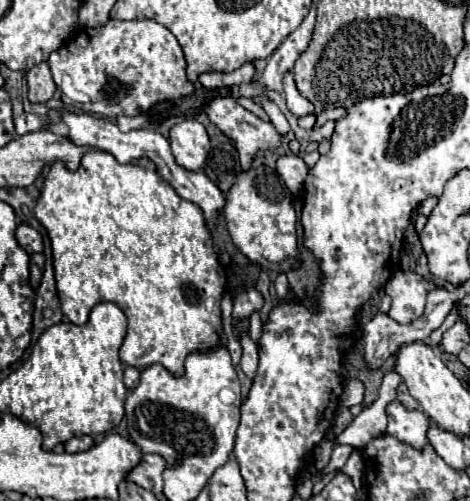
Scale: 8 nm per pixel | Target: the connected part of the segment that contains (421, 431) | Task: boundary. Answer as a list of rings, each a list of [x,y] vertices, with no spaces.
[[[393,399],[387,405],[387,433],[395,435],[399,441],[409,443],[413,447],[423,447],[427,441],[427,425],[429,417],[423,411],[407,409],[399,399]]]

